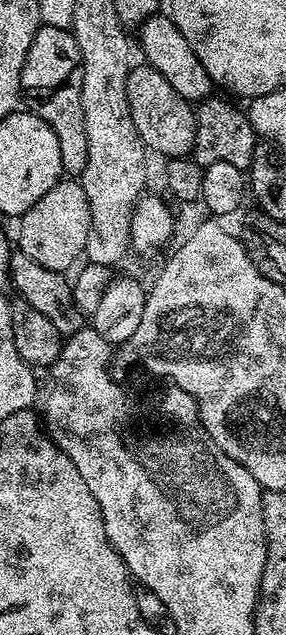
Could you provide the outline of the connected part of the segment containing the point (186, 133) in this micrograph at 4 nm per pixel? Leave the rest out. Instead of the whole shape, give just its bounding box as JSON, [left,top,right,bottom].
[126,63,196,158]

